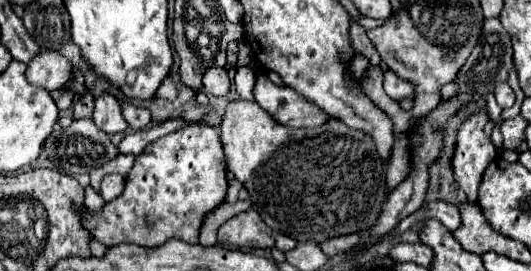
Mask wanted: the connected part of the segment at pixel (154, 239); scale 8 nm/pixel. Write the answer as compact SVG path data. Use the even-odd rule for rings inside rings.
M206 122L188 124L144 148L126 176L124 192L116 200L106 202L96 212L78 206L76 214L82 226L104 246L130 242L156 248L170 238L198 244L204 216L224 202L228 190L226 170L226 156L216 128Z

